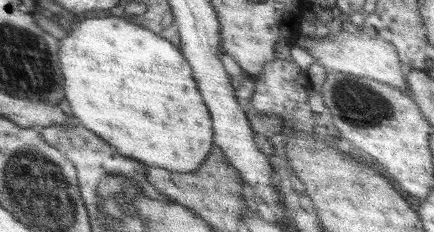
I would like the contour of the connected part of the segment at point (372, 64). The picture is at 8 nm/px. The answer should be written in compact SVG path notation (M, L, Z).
M340 30L336 34L328 34L323 38L305 36L300 33L299 36L295 37L292 44L306 49L315 61L328 71L375 79L408 93L408 90L405 90L407 85L406 68L399 60L396 48L390 42L373 40L370 37L357 37L352 33Z

